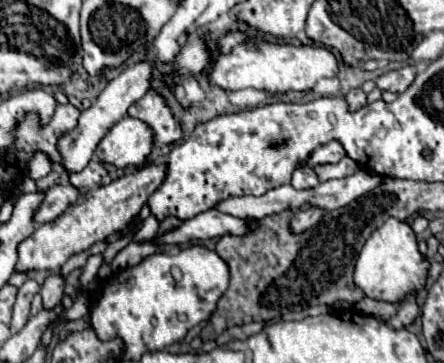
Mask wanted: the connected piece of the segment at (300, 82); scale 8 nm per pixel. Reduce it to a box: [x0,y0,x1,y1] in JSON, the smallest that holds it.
[210,32,338,94]

